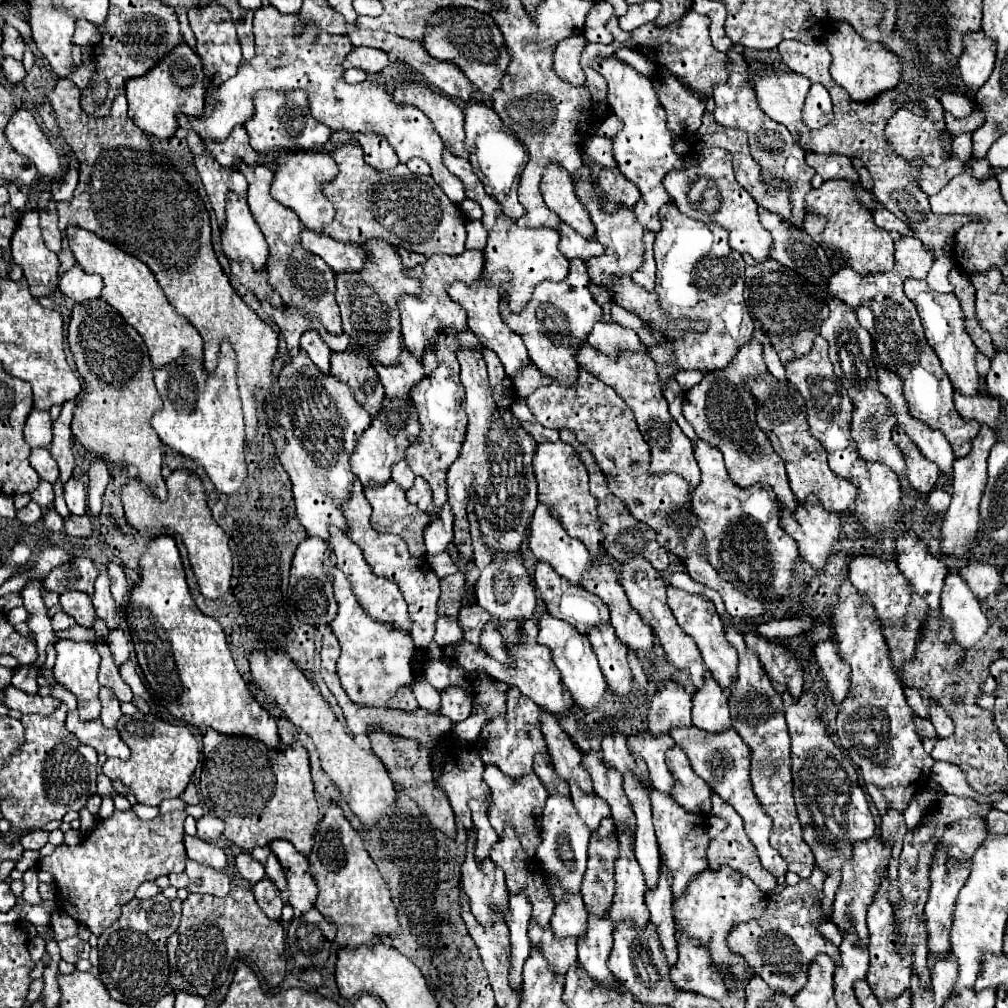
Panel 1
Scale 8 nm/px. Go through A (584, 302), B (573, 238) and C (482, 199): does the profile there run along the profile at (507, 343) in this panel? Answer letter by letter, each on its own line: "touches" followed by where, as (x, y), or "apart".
A: touches (511, 327)
B: apart
C: touches (490, 283)

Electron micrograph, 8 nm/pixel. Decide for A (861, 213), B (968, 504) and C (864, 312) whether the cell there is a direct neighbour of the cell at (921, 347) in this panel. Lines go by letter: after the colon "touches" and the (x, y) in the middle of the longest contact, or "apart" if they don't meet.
A: touches (877, 271)
B: touches (971, 443)
C: touches (873, 317)

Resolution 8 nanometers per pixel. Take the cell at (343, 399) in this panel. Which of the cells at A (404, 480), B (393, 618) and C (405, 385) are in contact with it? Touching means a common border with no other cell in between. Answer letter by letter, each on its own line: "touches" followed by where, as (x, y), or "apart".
A: apart
B: touches (336, 527)
C: apart

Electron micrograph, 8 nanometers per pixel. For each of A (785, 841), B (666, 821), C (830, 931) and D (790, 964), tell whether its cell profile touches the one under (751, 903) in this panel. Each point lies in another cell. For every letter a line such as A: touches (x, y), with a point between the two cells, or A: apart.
A: apart
B: touches (690, 881)
C: apart
D: touches (744, 922)

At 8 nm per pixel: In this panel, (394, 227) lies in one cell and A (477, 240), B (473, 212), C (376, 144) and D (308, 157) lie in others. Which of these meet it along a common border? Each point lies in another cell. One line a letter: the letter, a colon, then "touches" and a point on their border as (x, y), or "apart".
A: touches (466, 234)
B: touches (462, 213)
C: touches (366, 160)
D: touches (325, 195)

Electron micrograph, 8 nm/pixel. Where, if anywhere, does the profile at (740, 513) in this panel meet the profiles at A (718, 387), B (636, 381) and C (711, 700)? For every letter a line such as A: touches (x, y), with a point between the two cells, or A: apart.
A: touches (728, 470)
B: touches (698, 467)
C: apart

